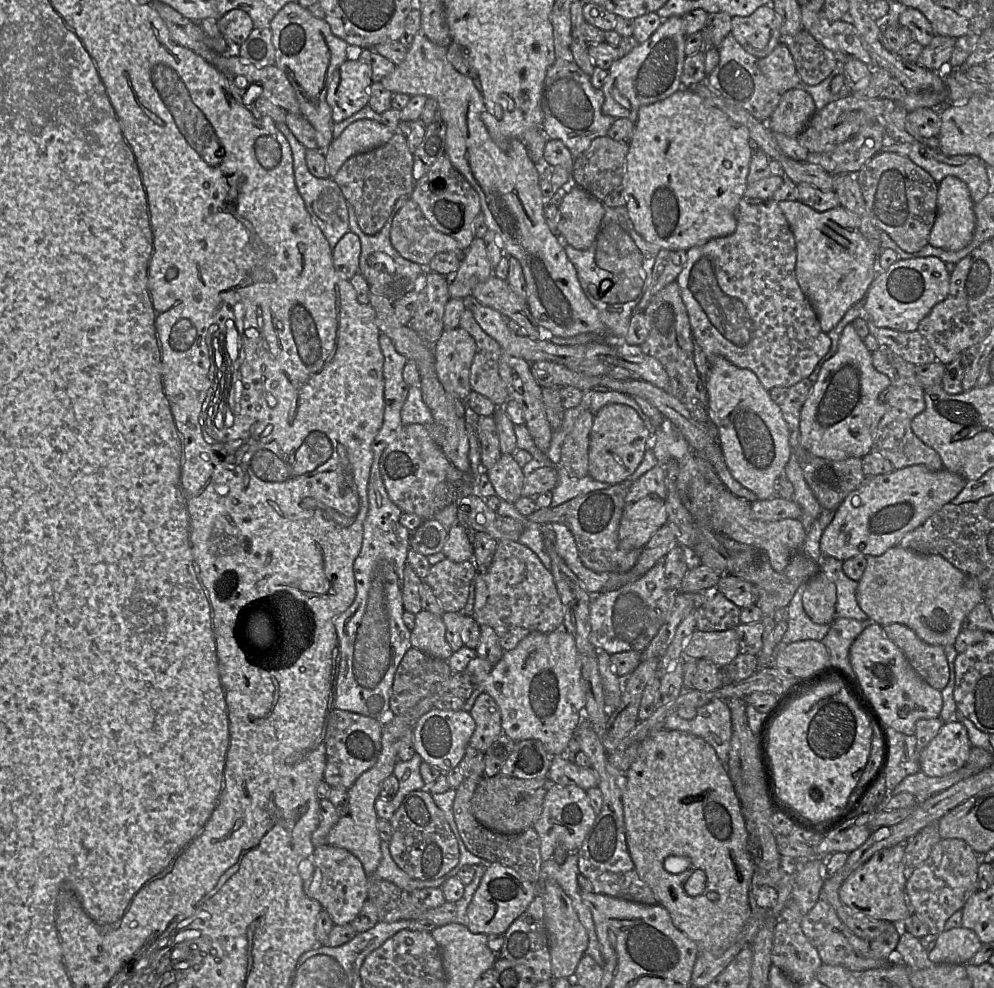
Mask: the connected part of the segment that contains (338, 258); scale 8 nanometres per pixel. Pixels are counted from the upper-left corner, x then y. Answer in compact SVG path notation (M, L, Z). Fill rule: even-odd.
M348 231L332 249L333 265L347 280L359 273L360 253L360 239L351 231Z

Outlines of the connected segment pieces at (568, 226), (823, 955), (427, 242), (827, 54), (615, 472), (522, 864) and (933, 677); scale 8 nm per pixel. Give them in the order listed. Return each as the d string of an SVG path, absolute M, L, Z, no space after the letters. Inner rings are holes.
M571 183L569 192L558 210L557 230L564 244L569 244L577 250L588 249L596 239L605 214L603 201Z
M820 898L816 905L803 917L802 930L813 947L816 948L823 964L842 966L852 971L883 968L891 964L890 959L879 959L870 948L870 941L856 936L840 920L833 907Z
M408 199L393 218L390 240L393 248L405 259L427 268L435 255L441 252L454 253L462 257L464 251L458 242L449 235L435 230L426 220L419 206Z
M804 29L783 44L790 51L800 78L810 86L820 84L837 66L833 52Z
M617 403L605 405L595 414L593 420L589 440L588 474L594 480L610 485L625 481L642 462L651 440L651 427L646 426L633 408Z
M485 777L464 778L456 788L453 802L454 820L460 837L469 852L489 863L498 862L515 870L523 879L536 884L540 879L542 859L540 854L540 840L537 832L528 828L519 834L501 834L484 827L477 821L471 811L471 799L480 782Z
M892 623L882 628L885 636L901 649L925 682L939 691L945 688L949 681L949 665L944 646L924 642L904 624Z

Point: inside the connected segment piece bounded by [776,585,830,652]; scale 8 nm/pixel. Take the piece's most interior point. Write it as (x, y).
(800, 627)

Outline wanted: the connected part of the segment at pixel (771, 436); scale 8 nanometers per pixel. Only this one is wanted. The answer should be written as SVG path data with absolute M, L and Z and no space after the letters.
M724 358L712 360L704 383L707 393L708 419L716 428L730 473L741 485L752 491L758 500L779 497L776 483L782 475L785 475L785 467L792 453L789 428L779 406L771 399L769 392L753 371L737 367Z

